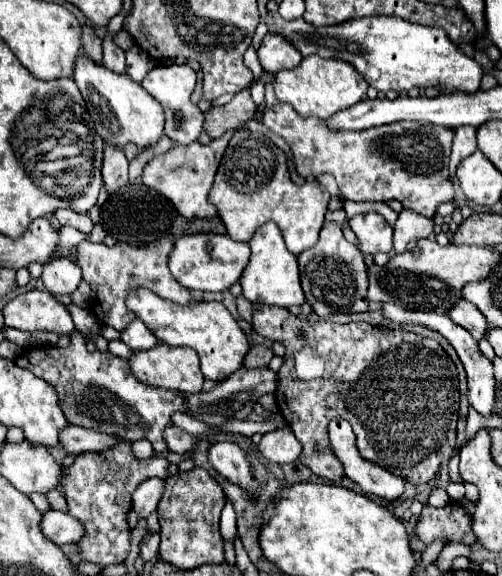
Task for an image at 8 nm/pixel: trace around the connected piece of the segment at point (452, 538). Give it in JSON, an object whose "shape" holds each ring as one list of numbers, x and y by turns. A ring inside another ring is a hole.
{"shape":[[449,502,445,508,423,506,415,534,425,546,429,546,431,542,459,542,471,546,477,542,471,530,471,516,459,502]]}

